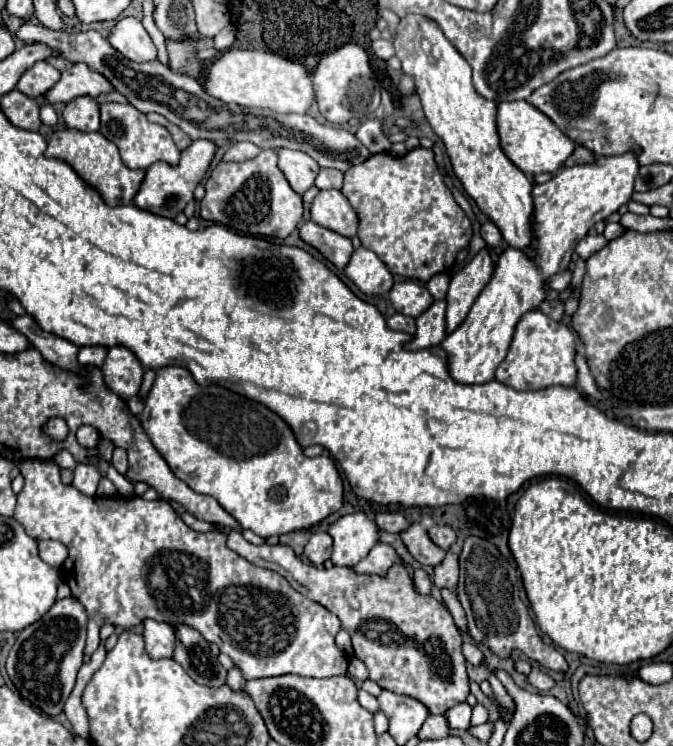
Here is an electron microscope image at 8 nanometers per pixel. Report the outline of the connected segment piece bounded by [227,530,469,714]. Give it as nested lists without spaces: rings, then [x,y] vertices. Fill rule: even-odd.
[[[239,530],[227,534],[227,546],[255,566],[281,574],[299,594],[337,614],[341,628],[351,634],[355,656],[367,666],[369,678],[383,690],[409,694],[421,700],[431,714],[445,714],[455,704],[465,702],[469,678],[465,670],[467,662],[461,652],[461,632],[443,602],[413,590],[403,564],[393,564],[385,576],[357,574],[351,568],[339,566],[327,572],[301,562],[289,546],[249,544]],[[377,622],[389,624],[389,630],[379,630]]]

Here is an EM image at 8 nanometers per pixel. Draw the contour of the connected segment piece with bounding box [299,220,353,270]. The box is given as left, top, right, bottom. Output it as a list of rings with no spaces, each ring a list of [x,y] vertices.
[[[307,220],[299,226],[299,236],[305,244],[317,248],[337,270],[343,270],[347,266],[351,252],[353,252],[349,238],[345,238],[333,230],[327,230],[311,220]]]

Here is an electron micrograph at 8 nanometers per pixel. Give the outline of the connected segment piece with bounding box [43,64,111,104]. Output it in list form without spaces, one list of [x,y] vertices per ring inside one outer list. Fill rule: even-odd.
[[[73,64],[61,72],[61,80],[43,96],[49,104],[71,102],[77,96],[97,98],[101,92],[111,92],[111,84],[97,72],[91,72],[85,64]]]

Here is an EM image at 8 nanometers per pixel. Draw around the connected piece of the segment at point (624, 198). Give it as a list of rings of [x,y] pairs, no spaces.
[[[627,150],[619,156],[595,156],[591,164],[563,168],[549,182],[535,184],[533,248],[537,258],[529,260],[521,250],[505,248],[499,256],[493,278],[471,306],[465,322],[441,342],[441,348],[447,352],[447,370],[455,382],[485,384],[493,380],[497,366],[507,356],[515,324],[525,312],[539,308],[545,300],[545,280],[567,270],[577,242],[587,236],[591,226],[607,220],[607,216],[617,212],[621,204],[629,202],[637,172],[637,152]]]

